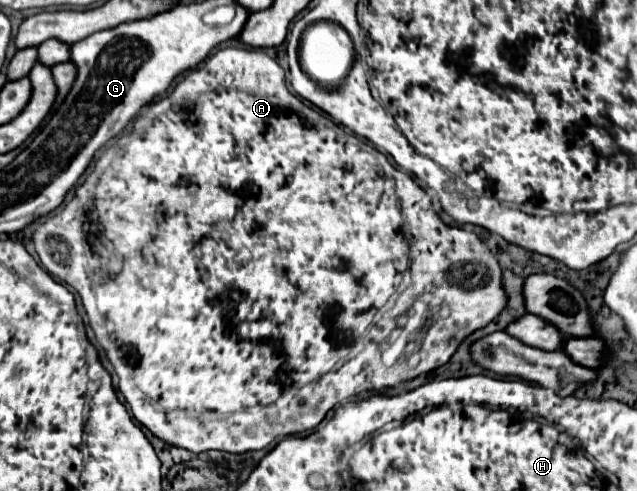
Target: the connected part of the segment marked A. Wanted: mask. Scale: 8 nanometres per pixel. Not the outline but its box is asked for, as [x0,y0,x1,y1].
[32,49,506,453]

